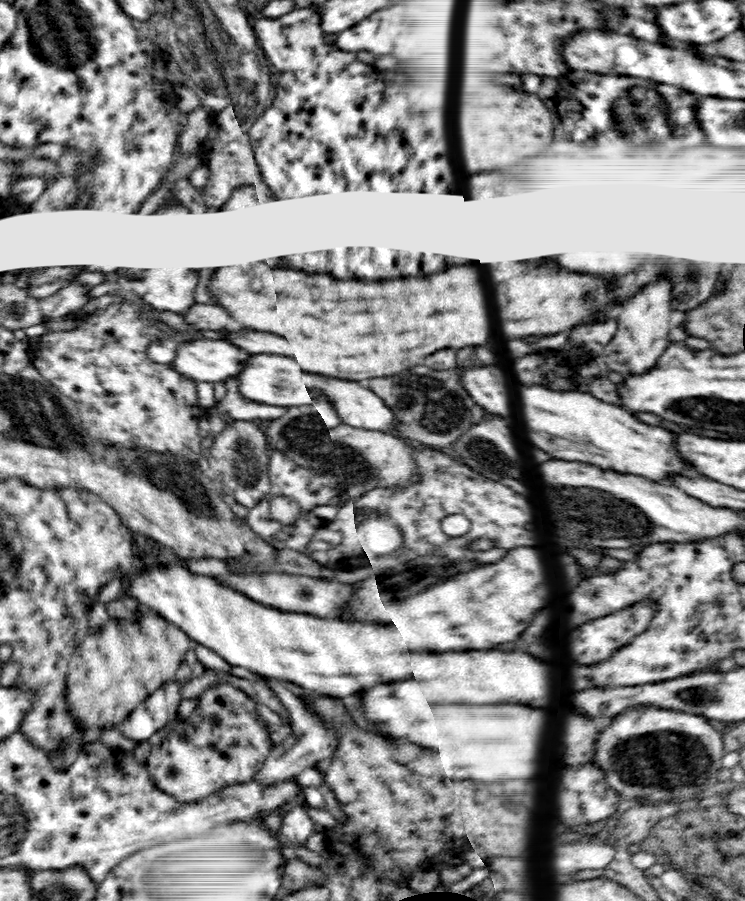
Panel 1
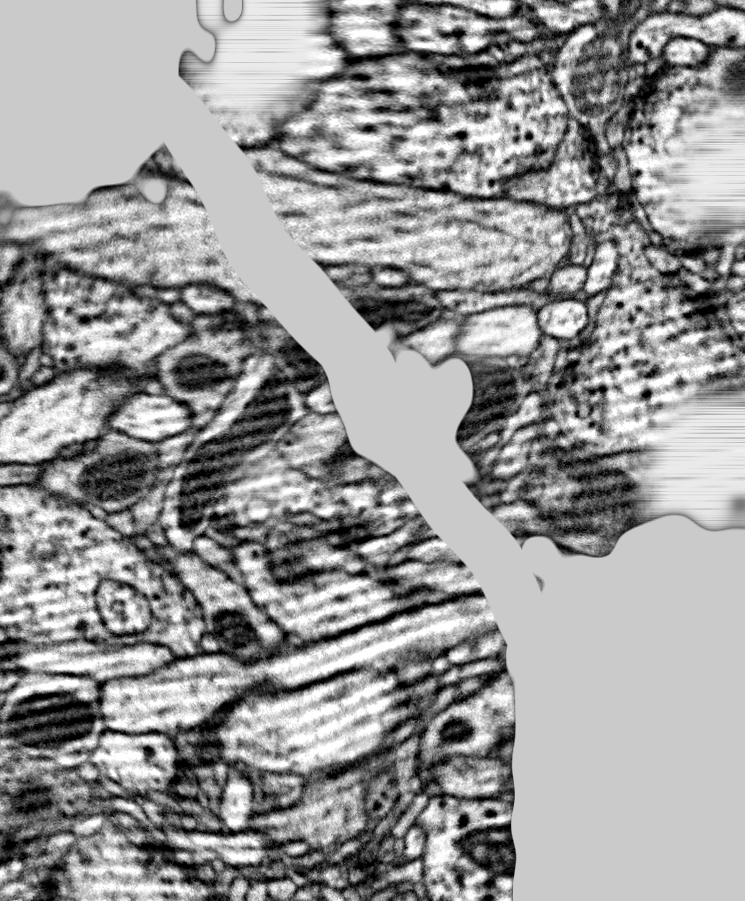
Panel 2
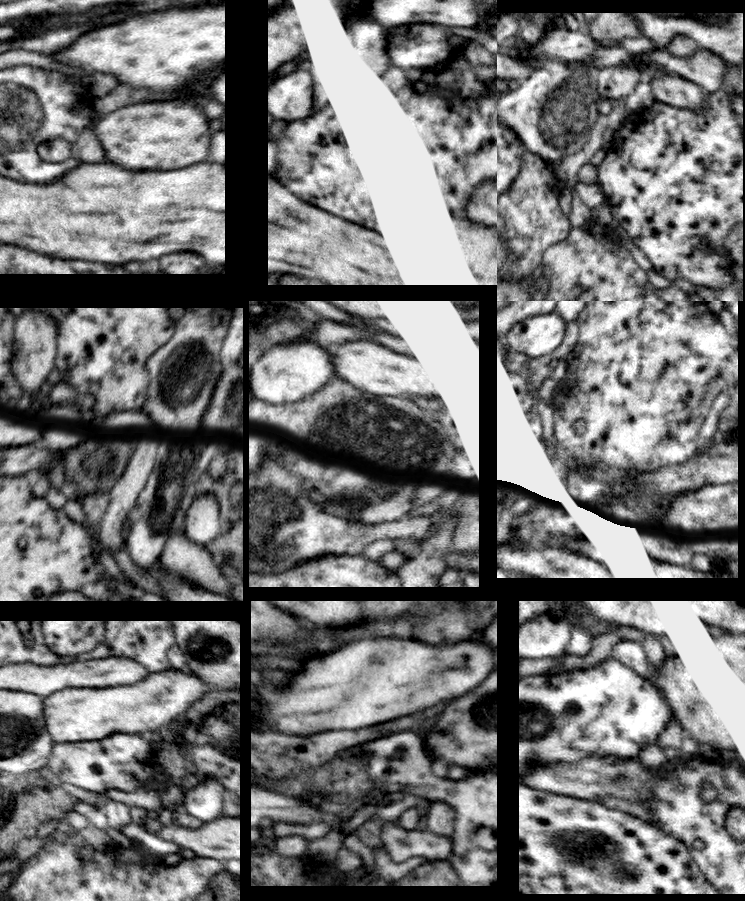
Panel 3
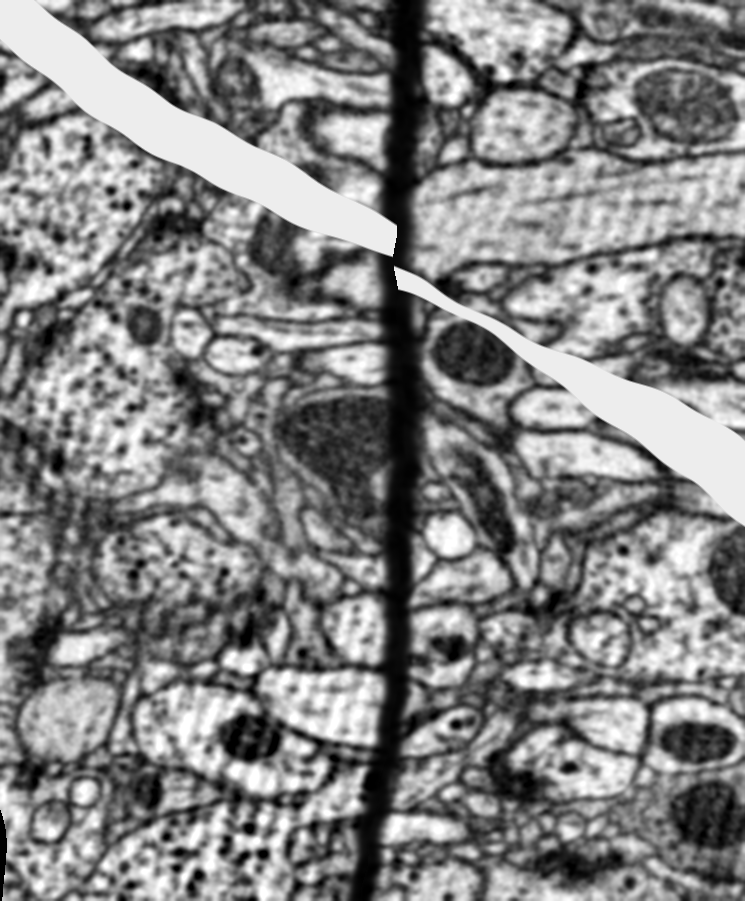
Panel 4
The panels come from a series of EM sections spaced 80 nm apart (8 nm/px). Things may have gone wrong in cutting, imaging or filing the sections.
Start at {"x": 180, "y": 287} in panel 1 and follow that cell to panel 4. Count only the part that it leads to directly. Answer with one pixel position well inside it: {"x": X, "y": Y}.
{"x": 191, "y": 333}

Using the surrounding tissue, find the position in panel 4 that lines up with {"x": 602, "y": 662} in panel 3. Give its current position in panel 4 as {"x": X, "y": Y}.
{"x": 186, "y": 679}

